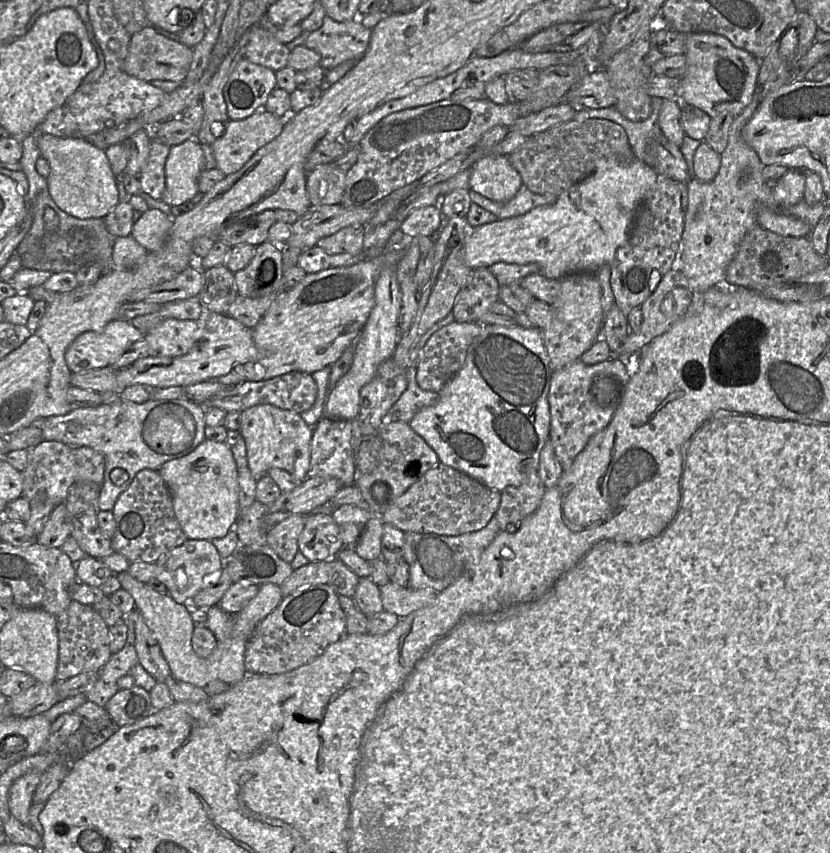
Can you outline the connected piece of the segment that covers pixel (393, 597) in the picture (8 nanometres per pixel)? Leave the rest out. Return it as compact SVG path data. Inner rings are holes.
M393 582L380 587L383 609L400 619L414 611L431 606L437 600L438 592L432 589L411 589Z

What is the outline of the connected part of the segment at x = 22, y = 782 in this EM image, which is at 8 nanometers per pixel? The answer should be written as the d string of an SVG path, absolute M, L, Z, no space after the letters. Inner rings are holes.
M43 772L28 773L18 778L9 790L8 804L11 815L24 825L29 825L29 811L33 794L40 784Z

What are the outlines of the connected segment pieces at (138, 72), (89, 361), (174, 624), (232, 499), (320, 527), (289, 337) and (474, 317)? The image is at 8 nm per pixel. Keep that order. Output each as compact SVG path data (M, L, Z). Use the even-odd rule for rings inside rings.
M144 27L131 36L122 71L146 82L166 80L182 83L189 71L193 50L181 42L167 38L152 27Z
M114 319L103 330L87 331L68 347L65 359L72 373L101 369L113 365L145 333L130 321Z
M127 571L120 572L117 576L122 588L134 598L135 609L143 616L158 641L171 670L171 675L179 681L202 688L213 680L221 680L232 686L244 678L246 675L244 658L247 644L258 624L275 610L284 598L280 586L273 583L261 585L258 594L242 610L234 614L229 636L218 642L211 655L202 658L194 652L192 647L195 623L189 605L176 602L169 594L155 591L146 583L136 580Z
M205 439L189 454L165 462L158 470L173 499L175 516L188 539L223 538L239 519L238 469L231 446Z
M312 512L298 539L299 551L310 561L337 558L344 548L341 532L331 513Z
M406 247L403 248L393 248L393 249L385 249L382 253L380 253L377 257L374 258L362 258L357 263L351 266L343 266L343 267L335 267L335 268L328 268L324 269L320 272L307 274L305 278L298 283L295 287L286 288L282 290L277 298L272 302L269 309L260 320L260 322L251 329L252 337L256 347L260 352L260 358L254 362L249 362L244 365L238 365L233 368L230 373L227 375L221 376L217 379L222 384L225 385L237 385L244 381L264 381L269 380L274 377L278 377L290 372L304 372L308 374L313 374L316 371L322 370L326 366L331 366L335 362L337 362L343 353L353 344L355 344L363 326L365 325L366 321L368 320L374 306L375 306L375 285L376 281L379 277L379 274L384 266L386 265L398 265L401 258L405 253Z
M488 268L475 269L455 299L454 322L475 322L499 301L500 285Z

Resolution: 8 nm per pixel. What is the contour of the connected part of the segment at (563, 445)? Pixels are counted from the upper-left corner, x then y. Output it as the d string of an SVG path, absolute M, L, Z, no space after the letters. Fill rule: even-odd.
M617 357L587 365L581 359L552 372L548 394L550 410L549 440L563 470L568 469L592 436L602 431L614 416L629 382L632 363L627 365Z

